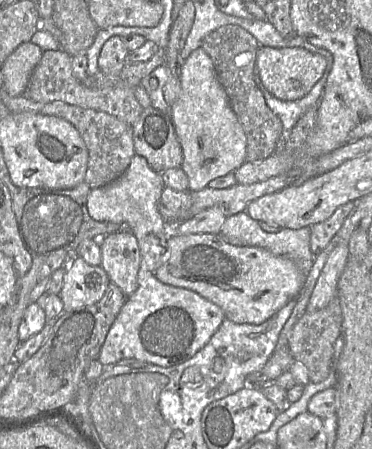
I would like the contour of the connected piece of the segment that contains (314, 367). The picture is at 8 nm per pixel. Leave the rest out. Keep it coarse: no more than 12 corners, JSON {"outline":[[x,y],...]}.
{"outline":[[340,299],[307,311],[288,347],[310,382],[328,377],[342,334]]}

